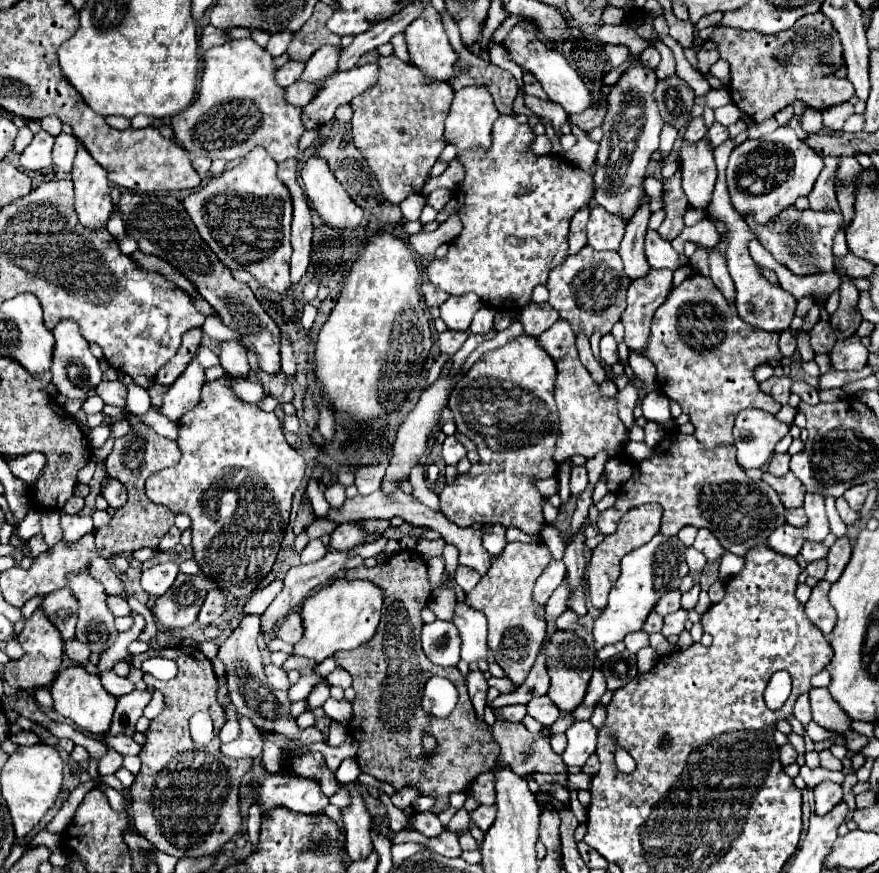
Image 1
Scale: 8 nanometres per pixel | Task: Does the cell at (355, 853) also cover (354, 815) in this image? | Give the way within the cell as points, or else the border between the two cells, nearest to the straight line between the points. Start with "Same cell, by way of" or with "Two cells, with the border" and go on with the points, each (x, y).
Same cell, by way of (353, 834)

